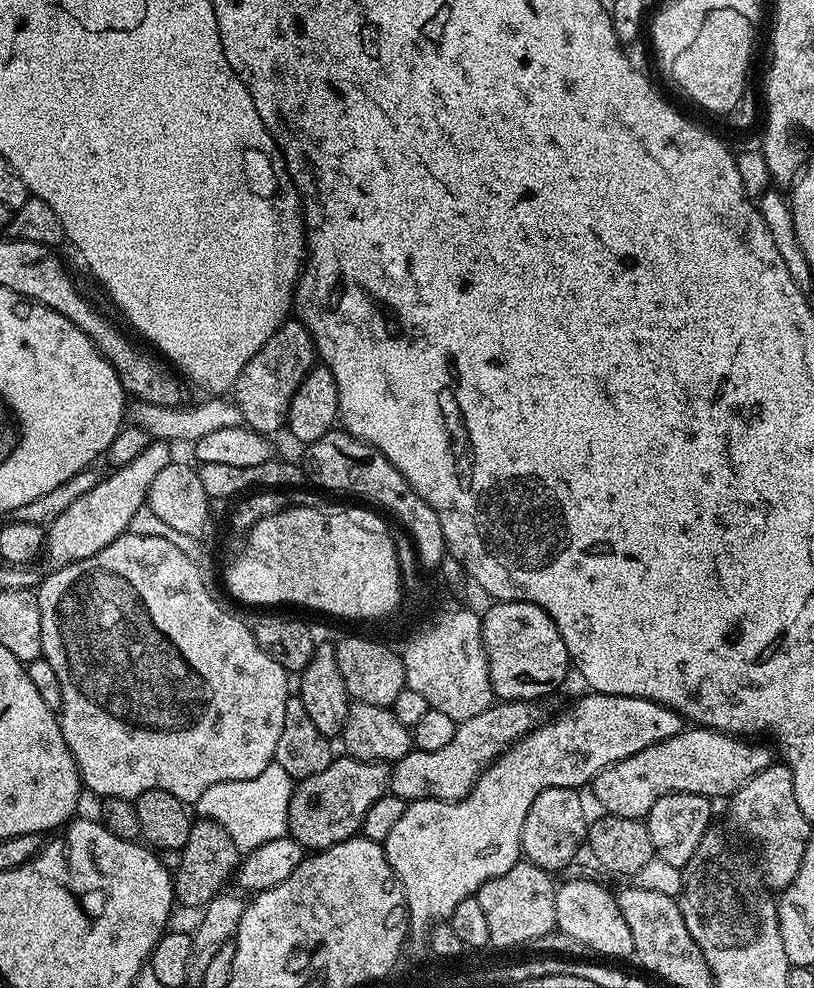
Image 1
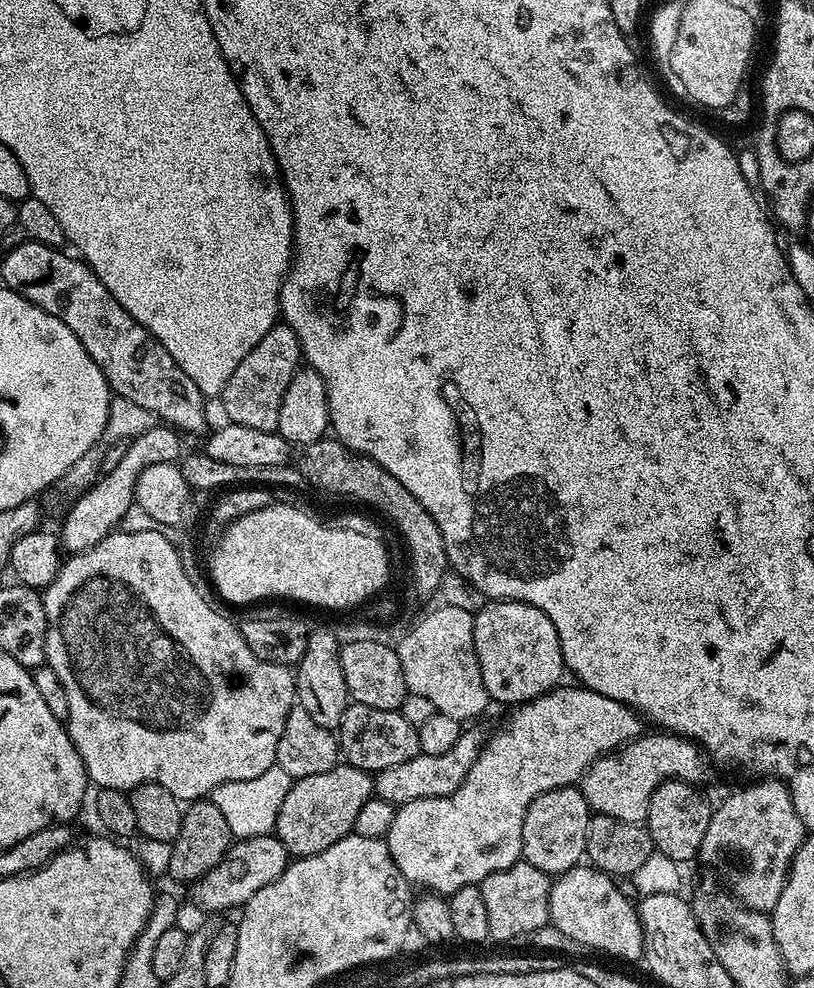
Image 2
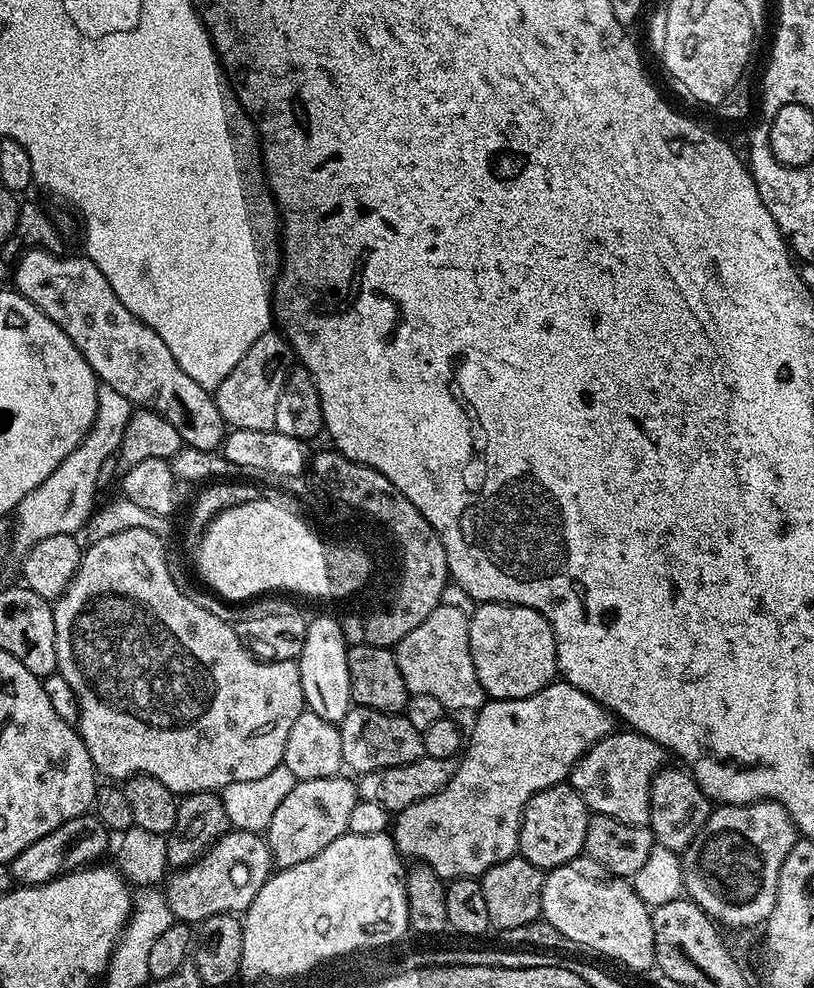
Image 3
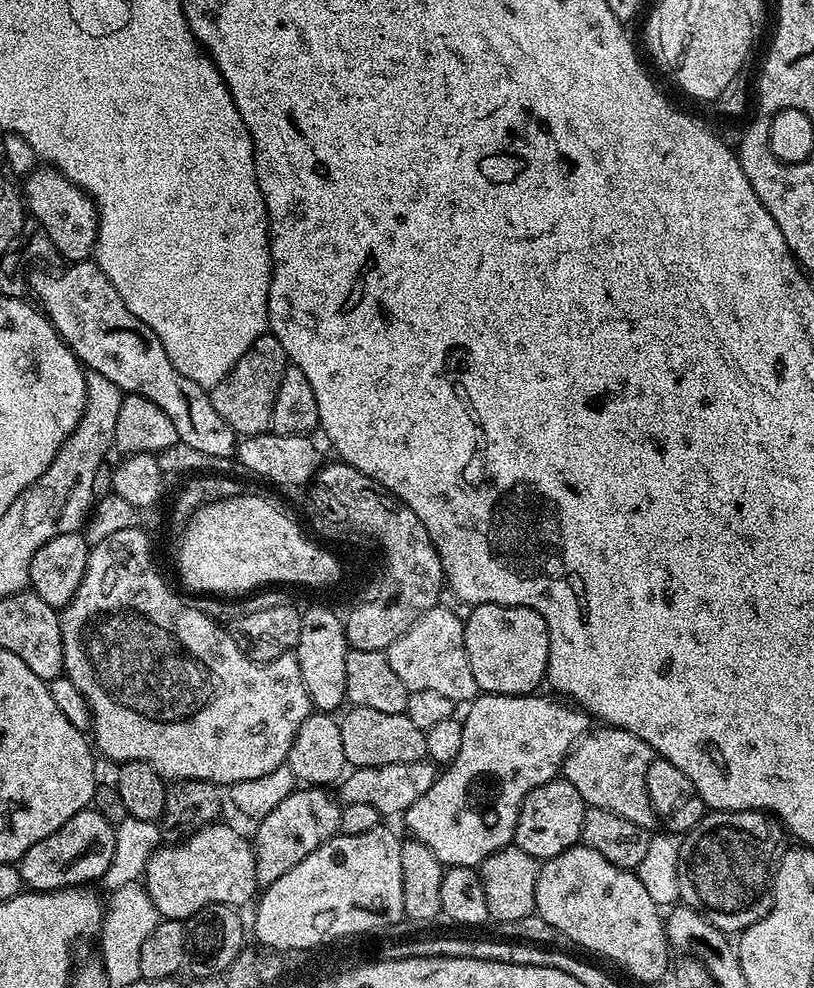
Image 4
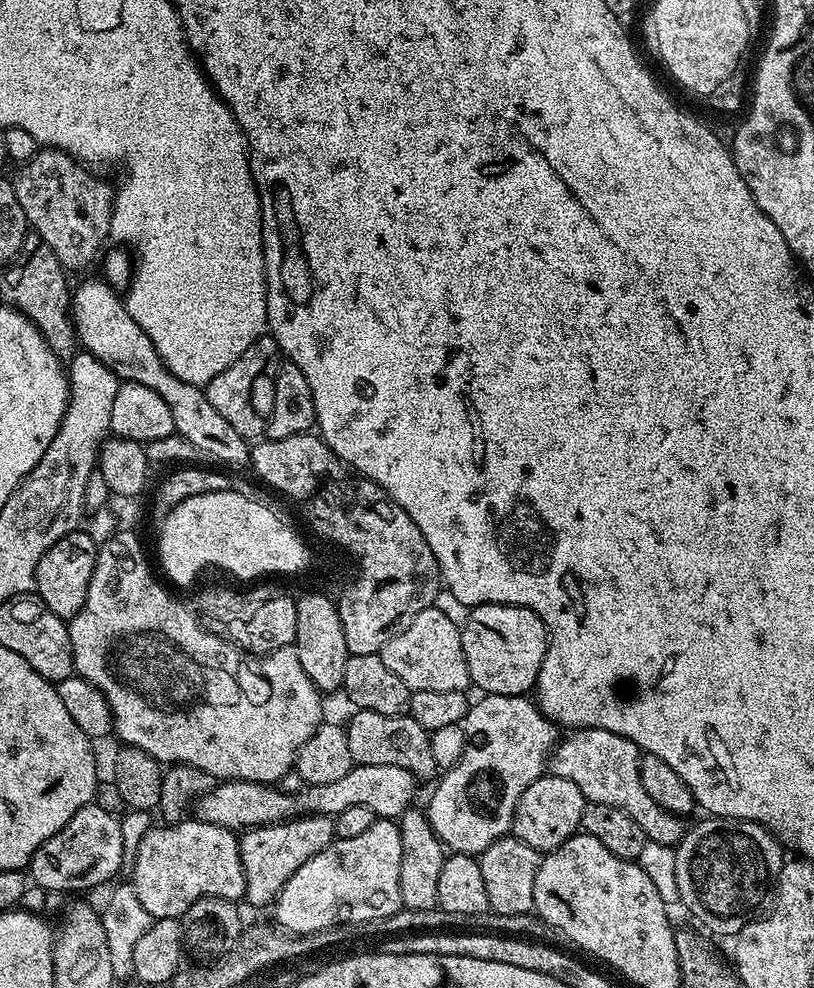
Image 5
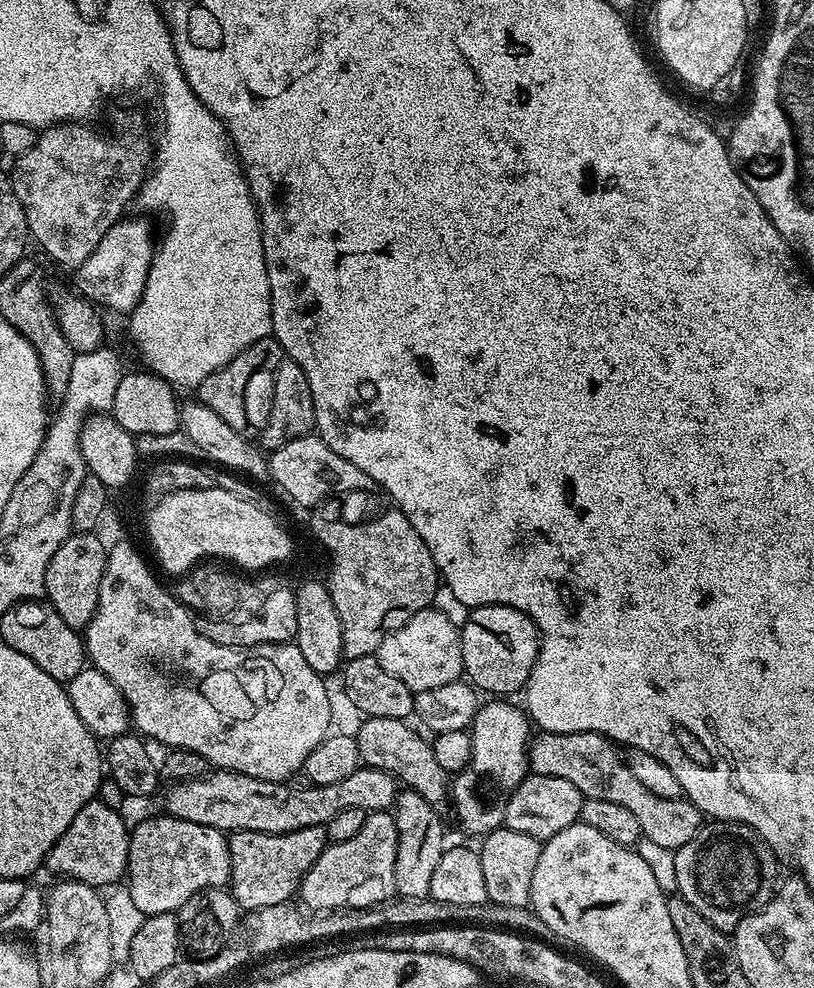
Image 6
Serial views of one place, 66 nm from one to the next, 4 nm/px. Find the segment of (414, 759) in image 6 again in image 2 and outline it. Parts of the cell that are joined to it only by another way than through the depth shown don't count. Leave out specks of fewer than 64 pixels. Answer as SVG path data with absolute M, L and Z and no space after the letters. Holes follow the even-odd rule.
M349 703L342 714L338 739L341 757L358 770L369 774L398 766L402 762L410 762L410 758L421 753L417 725L406 722L399 711L374 710L374 706Z

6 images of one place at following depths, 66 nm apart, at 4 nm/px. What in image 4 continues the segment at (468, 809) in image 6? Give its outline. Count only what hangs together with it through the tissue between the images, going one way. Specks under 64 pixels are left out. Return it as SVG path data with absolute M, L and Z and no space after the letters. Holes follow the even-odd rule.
M477 695L467 705L468 713L462 716L462 750L458 758L437 775L434 786L402 813L408 827L407 835L434 850L441 864L453 868L476 868L490 854L509 847L516 834L516 823L524 796L538 786L561 775L568 751L589 731L590 717L583 708L573 706L555 695L540 696Z

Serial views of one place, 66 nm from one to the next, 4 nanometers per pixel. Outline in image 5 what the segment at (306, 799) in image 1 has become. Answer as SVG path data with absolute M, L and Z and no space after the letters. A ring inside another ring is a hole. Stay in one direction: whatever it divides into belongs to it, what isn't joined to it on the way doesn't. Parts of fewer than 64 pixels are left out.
M293 816L280 824L263 824L260 828L247 829L239 837L242 870L246 878L243 899L256 908L264 908L279 896L282 886L298 870L310 862L314 854L326 850L336 835L336 825L331 816Z

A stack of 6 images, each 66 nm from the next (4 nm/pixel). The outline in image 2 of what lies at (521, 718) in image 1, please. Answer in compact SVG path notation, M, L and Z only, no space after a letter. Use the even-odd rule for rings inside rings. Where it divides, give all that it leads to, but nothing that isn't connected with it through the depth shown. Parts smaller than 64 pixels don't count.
M472 728L461 731L458 742L454 742L454 750L446 750L446 754L426 754L410 758L410 762L402 762L398 766L390 766L386 770L375 773L374 792L386 802L402 805L406 802L418 802L418 798L442 798L454 794L458 786L466 778L470 766L478 758L481 748L484 747L485 733Z

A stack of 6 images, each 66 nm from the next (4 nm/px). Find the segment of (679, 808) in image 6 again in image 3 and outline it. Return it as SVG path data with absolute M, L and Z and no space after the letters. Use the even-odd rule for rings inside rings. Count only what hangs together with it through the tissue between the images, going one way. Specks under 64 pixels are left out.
M613 730L609 736L587 748L579 762L572 767L570 783L574 790L578 790L589 813L618 818L627 824L647 825L650 818L650 782L654 778L654 774L665 767L666 749L640 732L623 731Z

